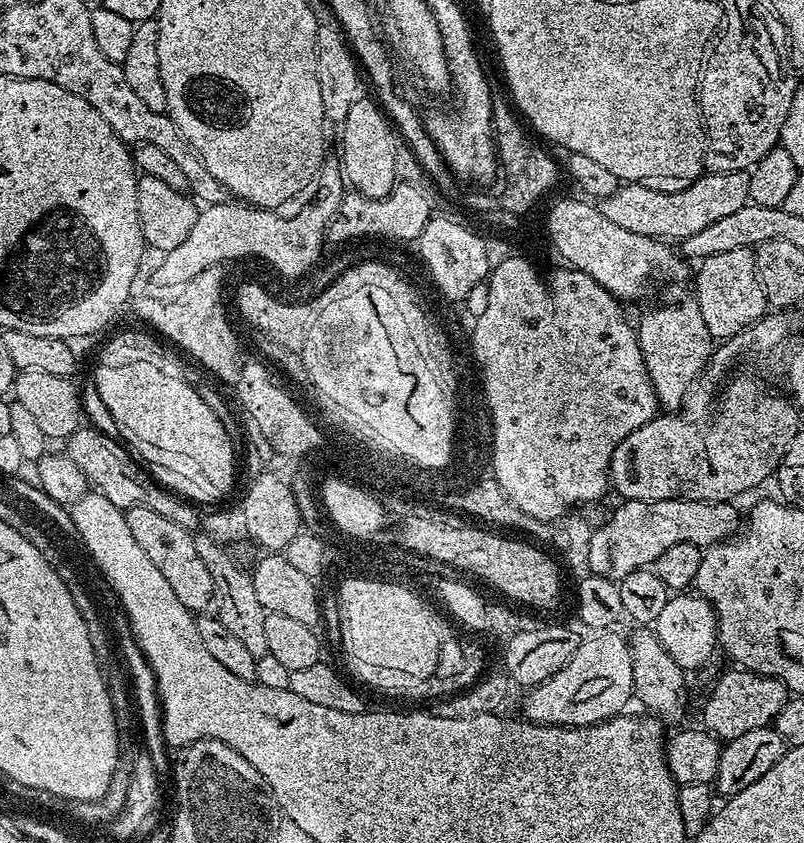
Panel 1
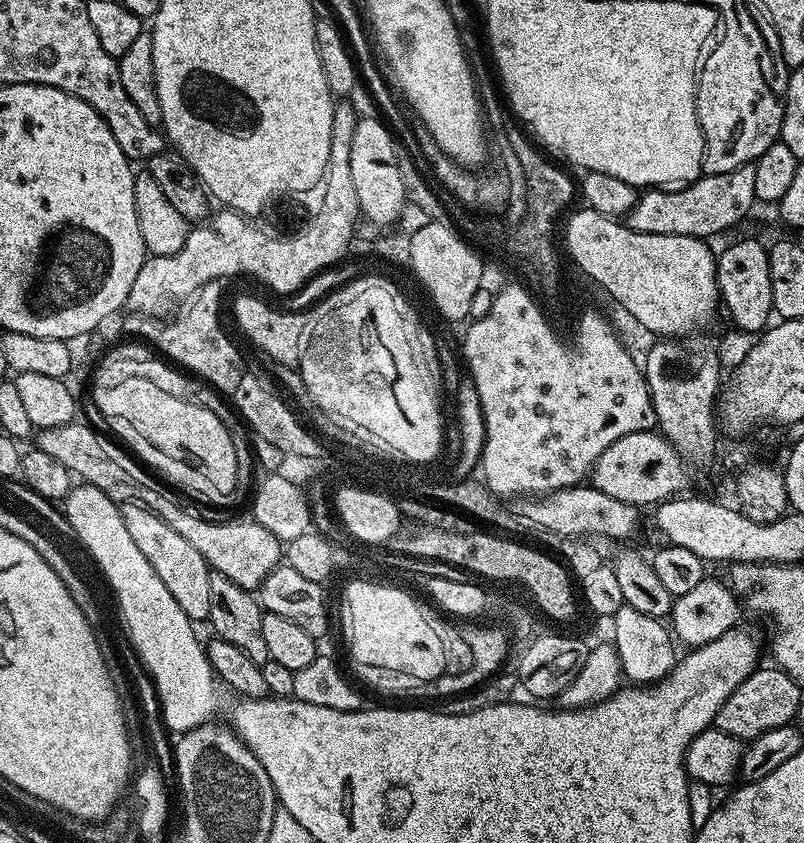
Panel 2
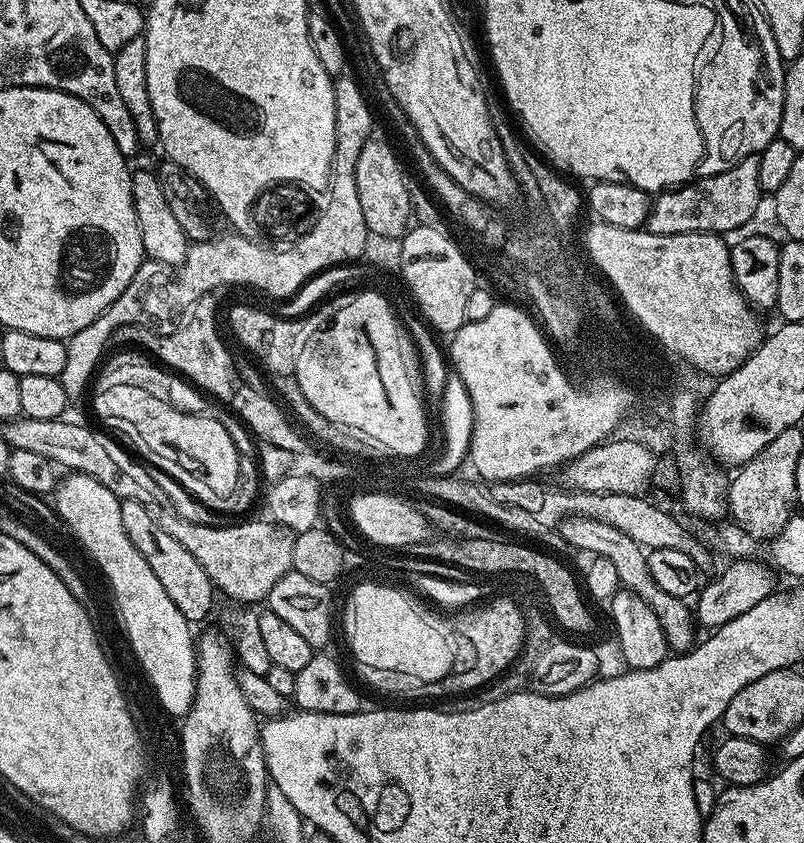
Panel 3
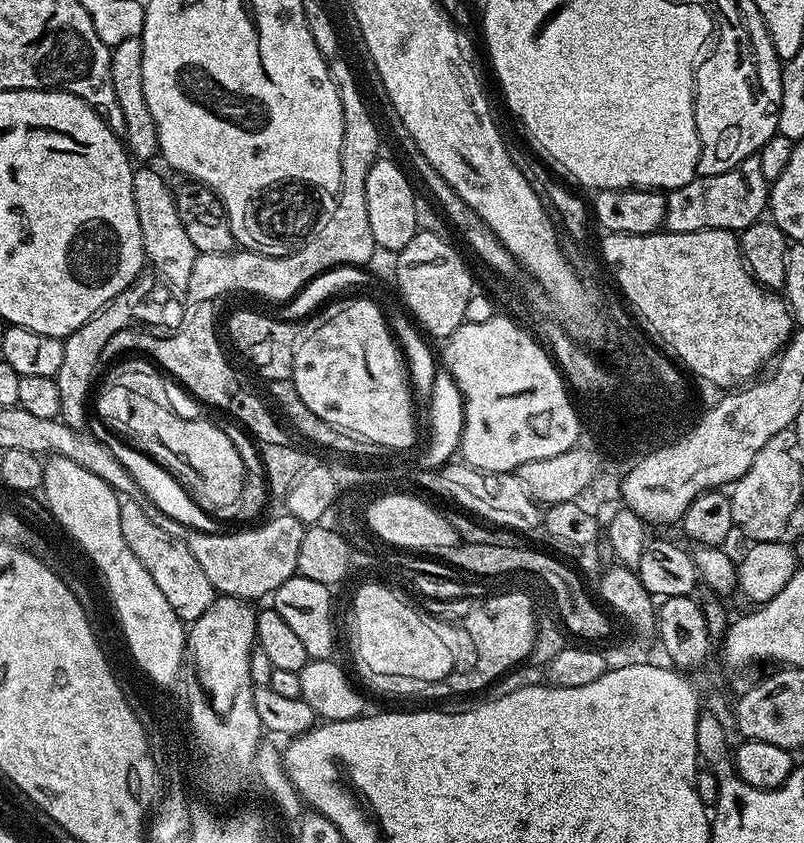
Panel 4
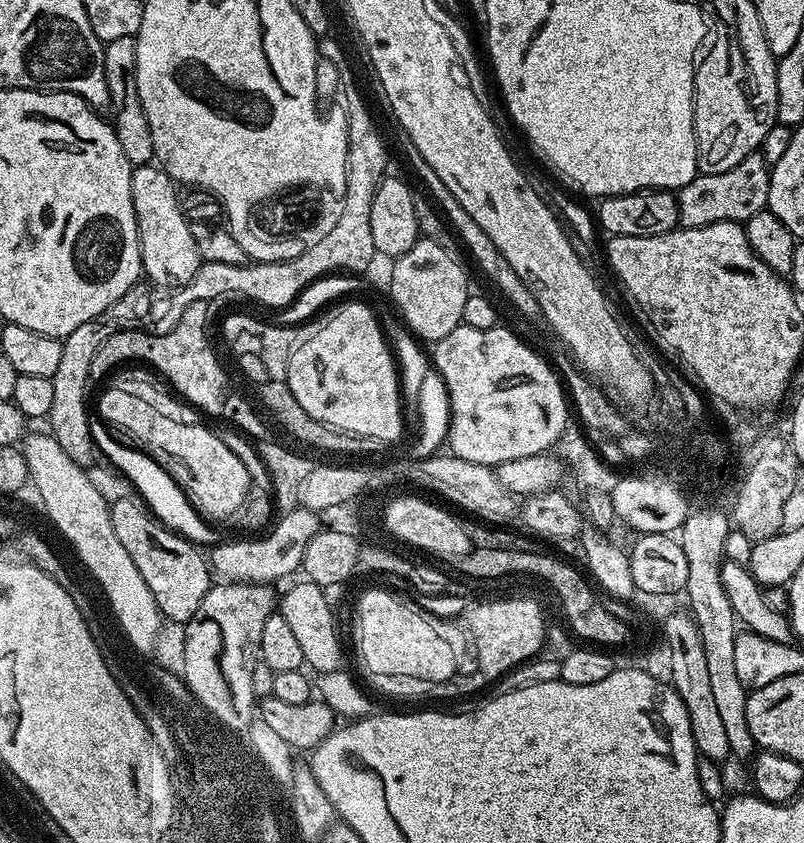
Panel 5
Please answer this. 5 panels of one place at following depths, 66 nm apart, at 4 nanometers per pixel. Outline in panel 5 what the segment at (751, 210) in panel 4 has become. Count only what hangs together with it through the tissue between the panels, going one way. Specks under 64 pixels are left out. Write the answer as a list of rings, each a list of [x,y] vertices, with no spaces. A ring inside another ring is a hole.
[[[751,152],[738,166],[730,166],[730,170],[722,170],[722,174],[697,174],[685,188],[679,189],[676,201],[680,224],[685,228],[701,228],[727,220],[747,222],[754,214],[767,209],[769,190],[770,166],[764,161],[764,153]]]

